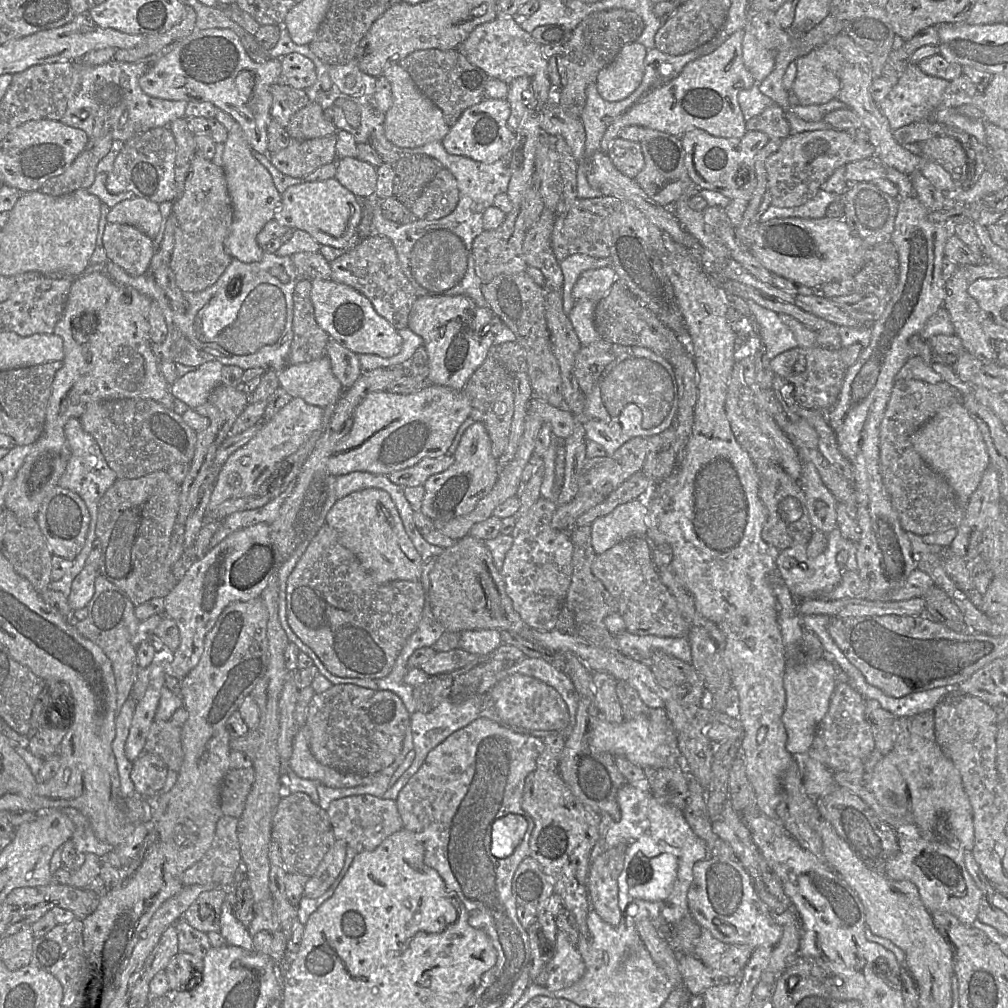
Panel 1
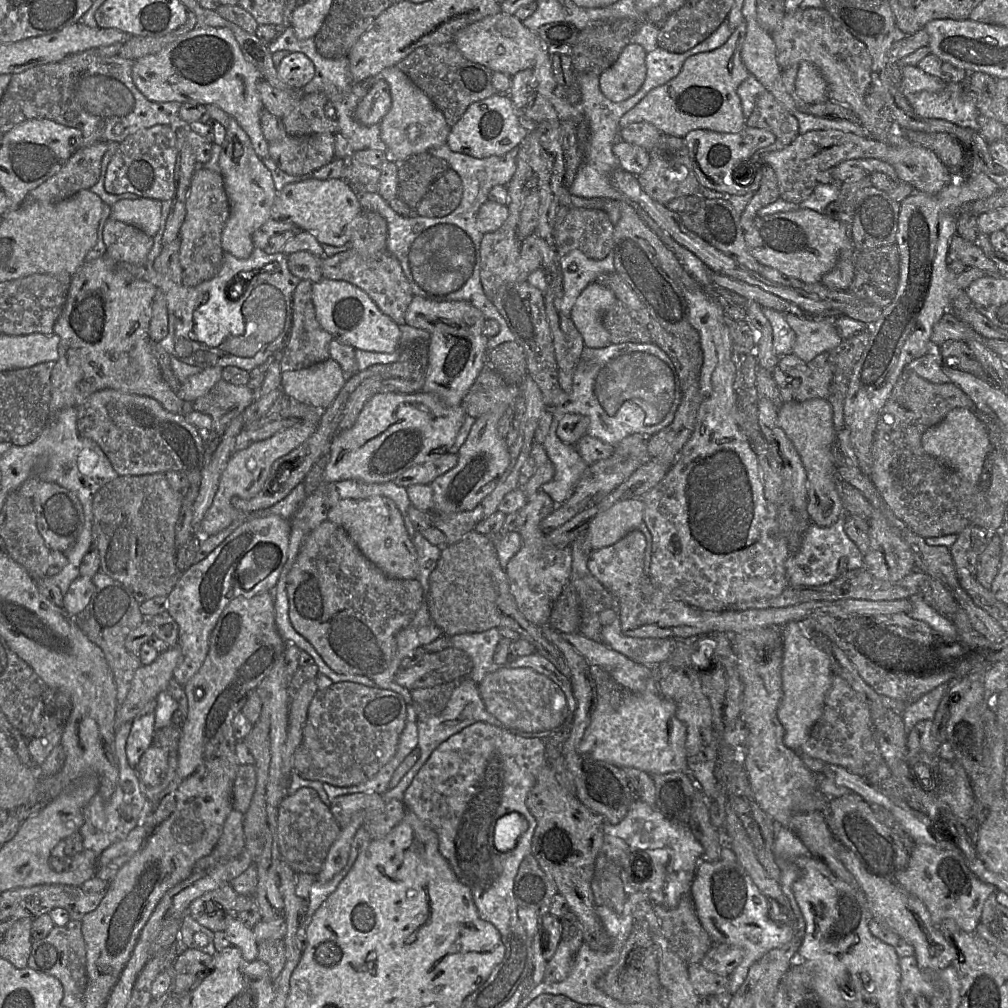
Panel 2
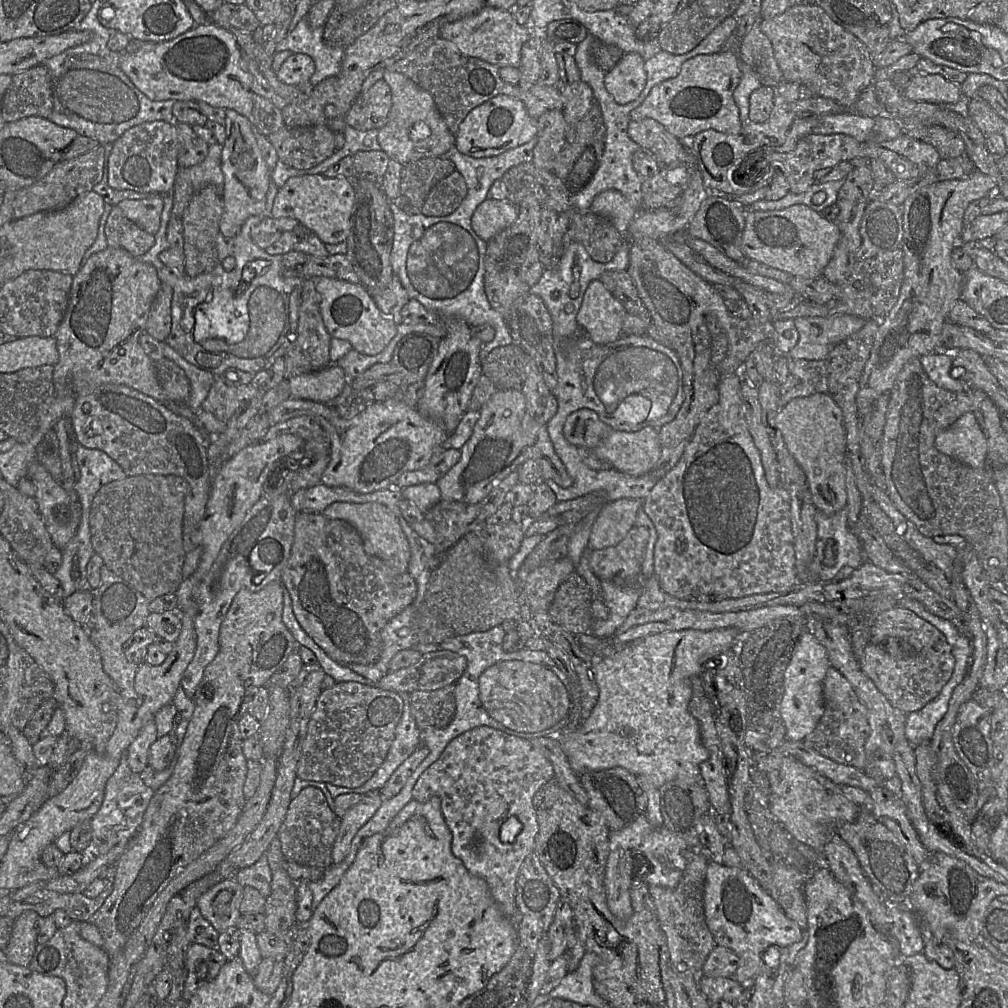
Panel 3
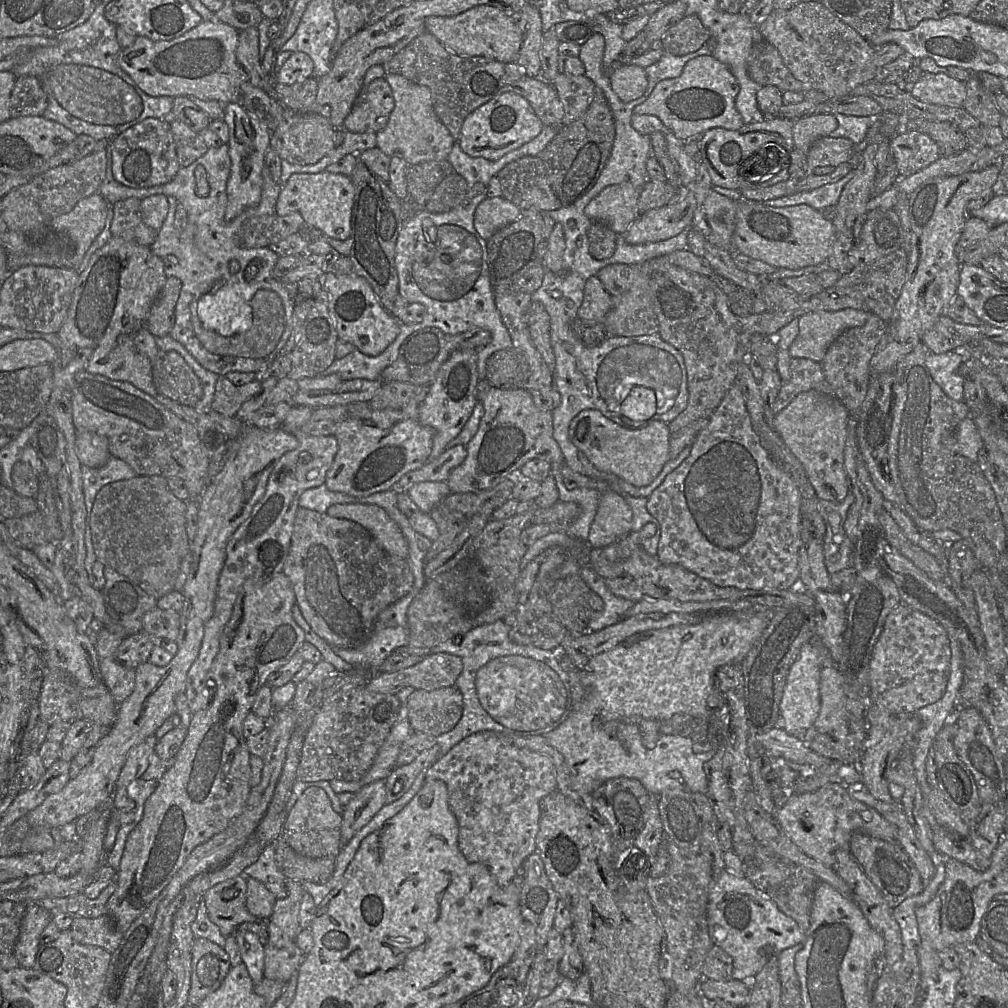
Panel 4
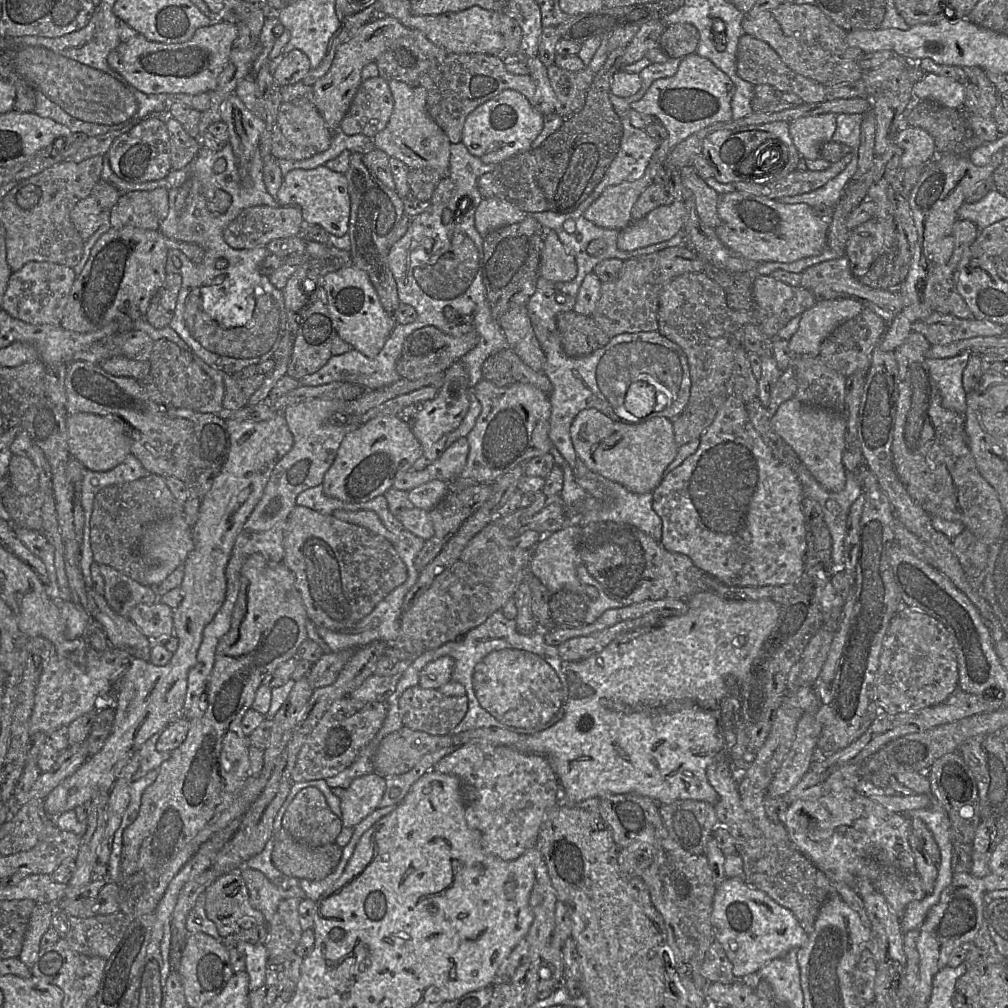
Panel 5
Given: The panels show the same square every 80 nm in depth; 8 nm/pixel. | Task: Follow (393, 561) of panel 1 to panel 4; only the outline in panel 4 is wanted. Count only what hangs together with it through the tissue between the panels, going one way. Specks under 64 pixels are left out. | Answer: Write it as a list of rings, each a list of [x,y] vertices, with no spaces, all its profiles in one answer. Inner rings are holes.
[[[334,504],[327,509],[326,514],[361,525],[380,548],[390,555],[407,559],[407,541],[397,524],[381,507],[373,504]]]

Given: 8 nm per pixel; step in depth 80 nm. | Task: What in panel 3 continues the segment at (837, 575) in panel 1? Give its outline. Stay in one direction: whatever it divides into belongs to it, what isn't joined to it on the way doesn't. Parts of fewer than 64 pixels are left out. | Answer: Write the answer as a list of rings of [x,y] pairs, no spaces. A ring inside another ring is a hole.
[[[847,505],[835,514],[818,512],[817,540],[825,542],[822,569],[818,581],[831,581],[844,566],[858,568],[864,562],[859,538],[849,527]]]

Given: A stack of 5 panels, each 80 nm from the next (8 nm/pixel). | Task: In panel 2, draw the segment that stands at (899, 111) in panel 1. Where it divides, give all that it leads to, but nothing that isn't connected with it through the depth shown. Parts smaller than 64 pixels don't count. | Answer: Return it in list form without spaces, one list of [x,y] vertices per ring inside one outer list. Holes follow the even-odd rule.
[[[947,83],[941,93],[922,91],[905,97],[914,112],[922,118],[946,120],[979,132],[980,113],[971,95],[964,90],[964,85]]]

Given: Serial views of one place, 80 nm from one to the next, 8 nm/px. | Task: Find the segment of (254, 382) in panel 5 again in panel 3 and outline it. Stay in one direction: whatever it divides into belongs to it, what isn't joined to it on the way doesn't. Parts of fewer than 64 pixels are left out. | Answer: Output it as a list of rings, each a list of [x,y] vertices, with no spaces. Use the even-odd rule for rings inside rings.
[[[223,375],[215,376],[206,399],[201,405],[202,411],[210,412],[227,424],[236,411],[258,394],[259,388],[252,384],[228,385]]]

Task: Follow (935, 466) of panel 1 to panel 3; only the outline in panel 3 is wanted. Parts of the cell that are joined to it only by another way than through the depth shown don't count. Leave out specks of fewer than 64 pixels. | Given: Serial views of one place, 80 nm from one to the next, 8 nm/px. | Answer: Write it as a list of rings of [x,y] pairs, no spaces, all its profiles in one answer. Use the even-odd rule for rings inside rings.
[[[966,412],[937,434],[935,447],[970,467],[982,468],[987,455],[987,438],[974,414]]]

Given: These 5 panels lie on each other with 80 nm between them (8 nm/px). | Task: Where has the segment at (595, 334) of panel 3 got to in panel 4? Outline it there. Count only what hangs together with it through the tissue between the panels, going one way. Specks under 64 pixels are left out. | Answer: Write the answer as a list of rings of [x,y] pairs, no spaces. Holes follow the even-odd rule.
[[[598,276],[588,278],[577,316],[581,319],[603,322],[611,308],[612,296],[604,288]]]

